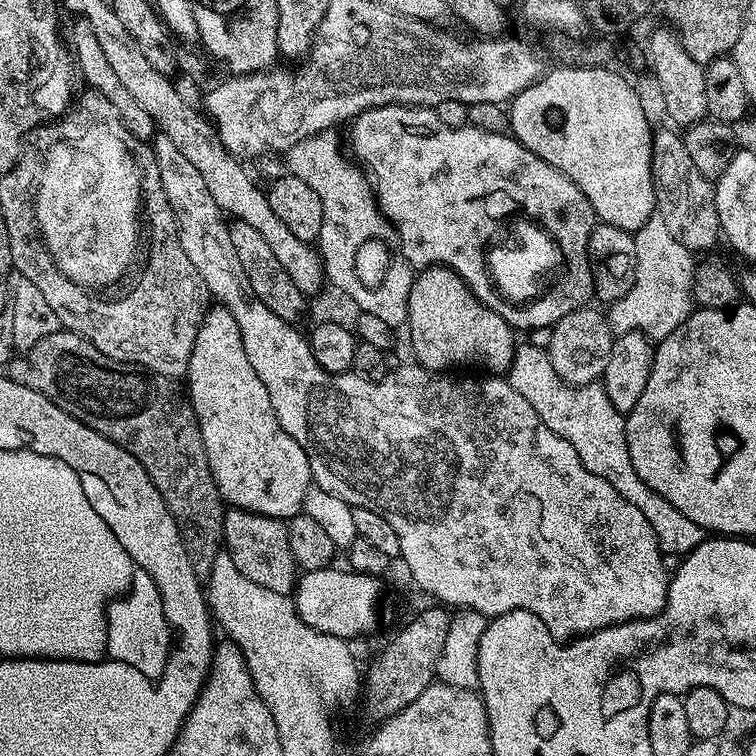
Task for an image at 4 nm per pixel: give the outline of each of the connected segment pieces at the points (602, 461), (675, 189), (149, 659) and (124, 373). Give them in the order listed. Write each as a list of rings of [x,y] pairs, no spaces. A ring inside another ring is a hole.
[[[527,342],[516,344],[516,353],[512,359],[512,367],[506,373],[508,383],[534,406],[534,414],[558,438],[566,438],[578,458],[582,458],[582,466],[590,470],[590,474],[598,474],[598,478],[606,478],[626,502],[638,506],[642,514],[646,514],[646,522],[654,530],[654,534],[660,543],[661,553],[669,557],[683,558],[694,551],[702,541],[706,539],[706,529],[698,526],[698,522],[690,522],[662,494],[654,494],[642,478],[638,478],[638,470],[634,470],[634,462],[630,462],[630,450],[626,446],[626,430],[624,429],[625,417],[606,398],[606,390],[603,383],[597,382],[586,386],[570,386],[554,374],[554,366],[550,366],[550,358],[545,349],[534,346]],[[669,552],[669,553],[668,553]]]
[[[675,127],[655,129],[652,138],[652,181],[656,212],[666,222],[670,234],[694,254],[704,254],[707,248],[721,239],[722,233],[716,209],[716,190],[713,181],[702,178],[686,150],[683,135]]]
[[[128,562],[130,564],[130,574],[128,574],[128,582],[126,582],[126,598],[122,602],[118,602],[104,618],[102,618],[102,662],[130,662],[130,670],[137,671],[142,674],[142,678],[154,688],[160,691],[160,684],[164,684],[164,676],[168,676],[168,668],[172,668],[172,656],[176,656],[176,648],[180,648],[180,628],[176,628],[176,624],[172,624],[172,620],[168,620],[168,604],[164,604],[164,592],[160,592],[160,584],[156,584],[156,576],[152,576],[152,572],[148,572],[148,568],[144,568],[144,564],[140,562]]]
[[[67,330],[45,332],[33,339],[26,350],[16,354],[9,362],[6,375],[30,390],[38,390],[50,398],[54,406],[129,452],[146,470],[146,474],[150,474],[154,486],[179,524],[184,543],[182,555],[190,558],[194,574],[201,578],[208,577],[210,566],[214,566],[214,558],[222,551],[226,505],[220,498],[220,491],[208,465],[196,411],[192,409],[192,402],[182,391],[181,385],[179,388],[176,385],[179,383],[173,377],[163,376],[161,372],[106,358],[106,354],[102,354],[102,350],[94,347],[89,340]]]

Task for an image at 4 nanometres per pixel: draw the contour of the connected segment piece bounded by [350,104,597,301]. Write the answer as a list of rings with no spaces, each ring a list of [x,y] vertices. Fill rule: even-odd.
[[[387,104],[386,106],[378,106],[377,108],[367,108],[365,112],[361,112],[359,116],[351,121],[352,127],[352,152],[355,163],[366,173],[368,182],[372,186],[372,192],[376,196],[376,203],[380,206],[380,213],[396,227],[396,233],[400,239],[400,253],[403,254],[405,261],[413,269],[423,270],[433,266],[441,268],[453,268],[461,278],[466,282],[466,286],[470,289],[479,300],[484,301],[486,292],[484,288],[490,290],[489,279],[486,278],[486,266],[479,253],[480,239],[488,234],[493,225],[496,224],[498,218],[502,218],[505,212],[512,212],[513,209],[523,210],[558,210],[558,208],[572,208],[572,216],[574,216],[574,238],[576,238],[576,248],[578,244],[588,244],[588,239],[592,233],[593,224],[597,223],[596,214],[592,211],[590,202],[586,198],[586,194],[582,194],[582,190],[578,190],[578,186],[574,186],[574,182],[570,182],[570,178],[566,178],[566,174],[562,174],[558,170],[554,170],[554,166],[550,166],[550,162],[542,162],[542,158],[538,158],[538,154],[534,154],[530,150],[526,150],[526,146],[522,146],[516,141],[515,136],[505,133],[488,133],[486,130],[475,127],[455,128],[454,126],[445,126],[438,119],[438,114],[428,106],[413,106],[410,104]]]

